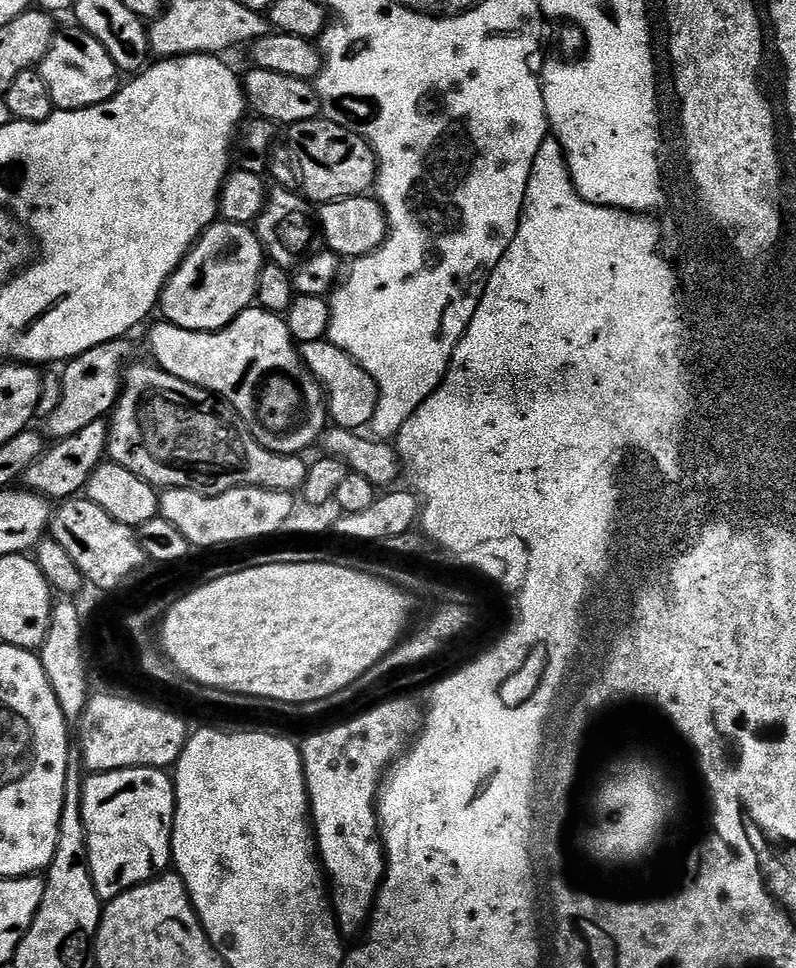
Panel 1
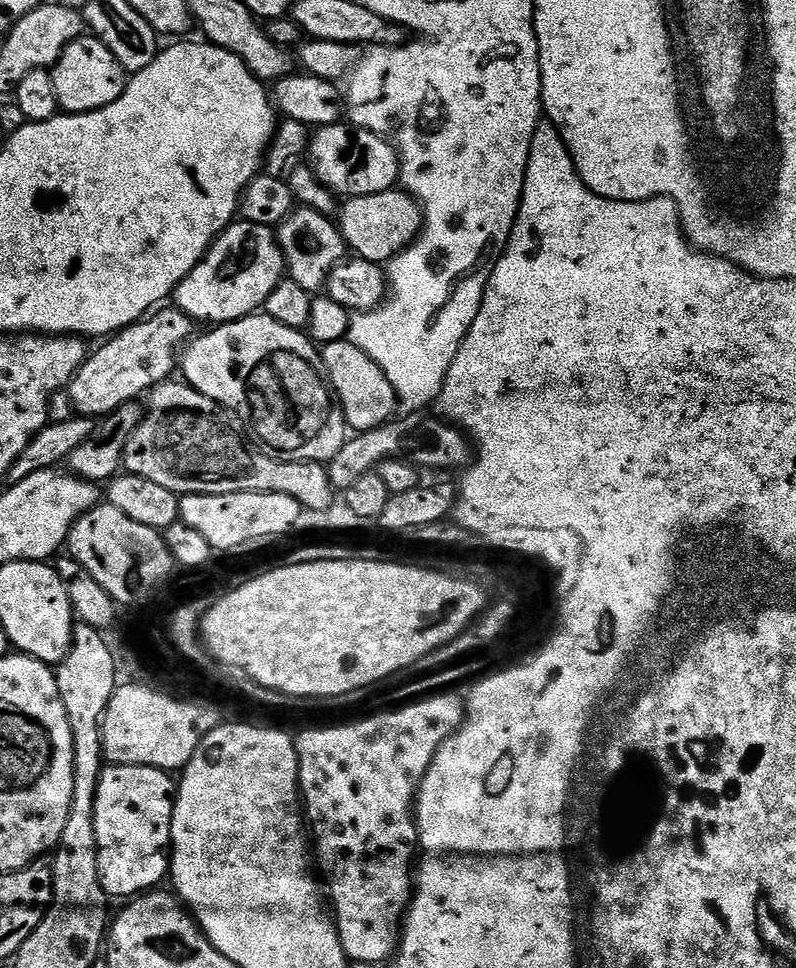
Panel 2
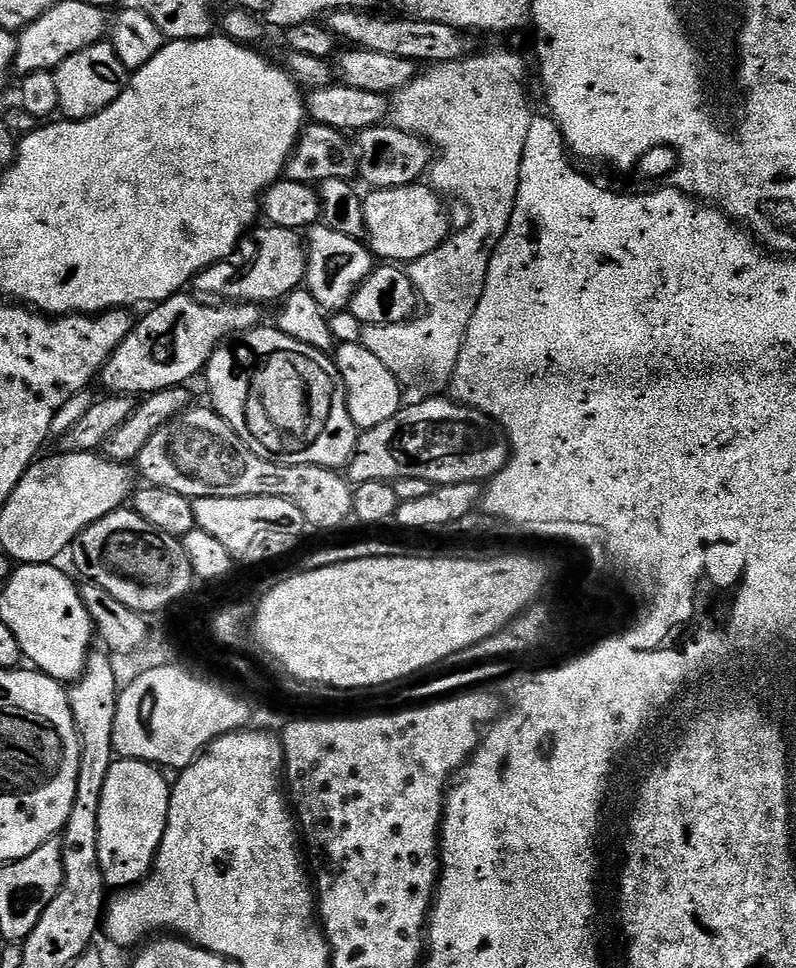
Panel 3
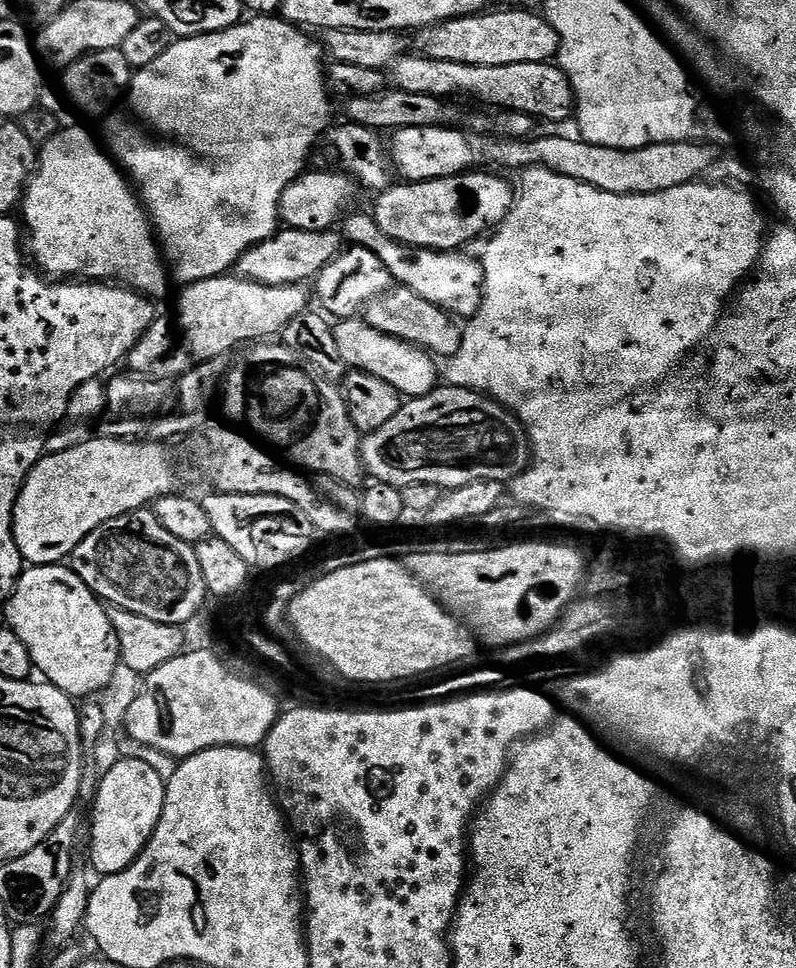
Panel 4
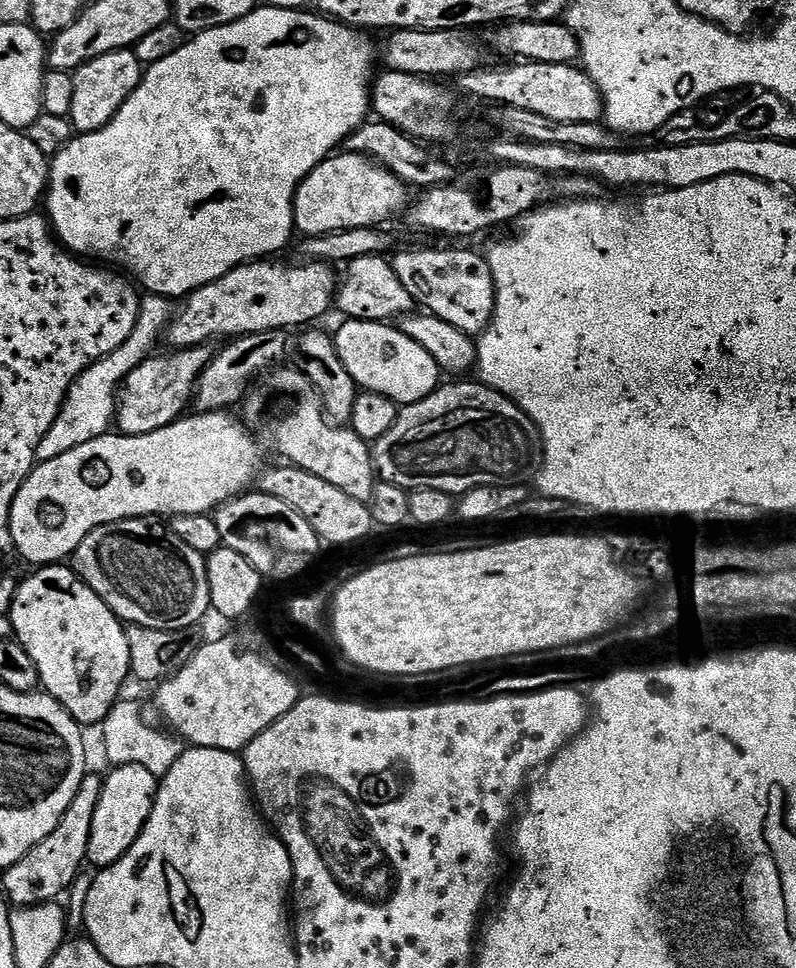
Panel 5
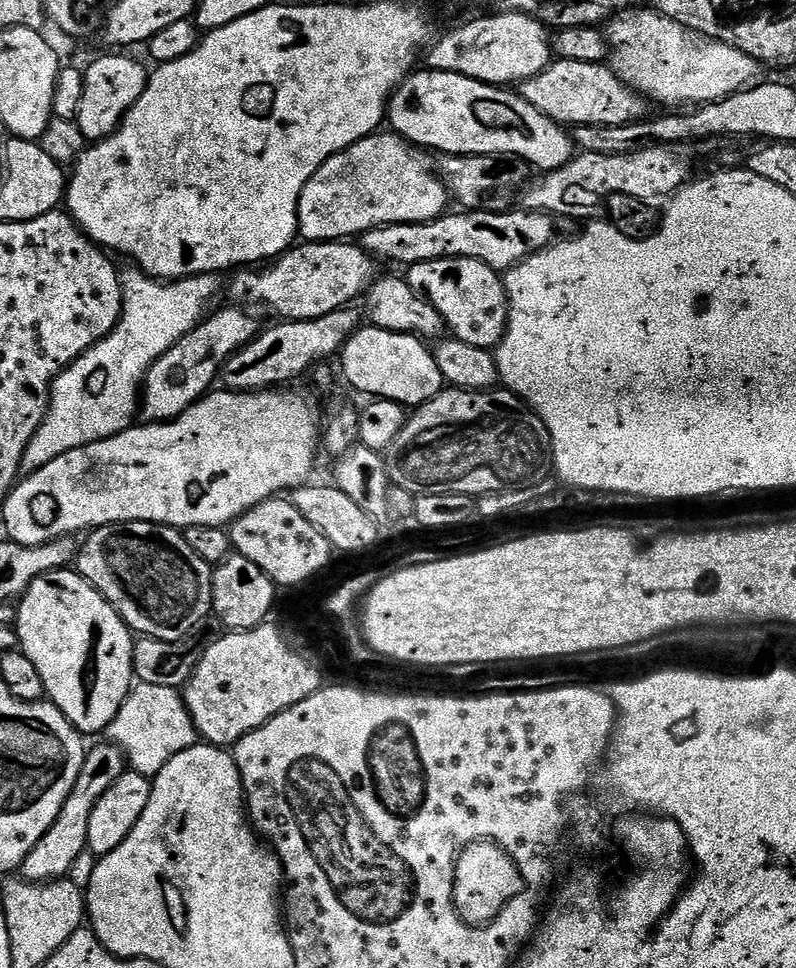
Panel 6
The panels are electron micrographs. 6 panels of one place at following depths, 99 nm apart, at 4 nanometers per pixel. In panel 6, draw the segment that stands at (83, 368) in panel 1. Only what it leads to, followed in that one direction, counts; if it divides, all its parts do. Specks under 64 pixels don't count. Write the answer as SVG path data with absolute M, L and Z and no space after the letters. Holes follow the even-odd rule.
M322 240L319 242L304 242L293 246L282 256L276 257L263 270L240 270L232 280L232 296L237 305L265 304L281 321L313 320L322 318L322 314L330 314L339 308L349 307L353 302L365 295L368 289L378 279L378 261L365 248L356 242L333 242Z

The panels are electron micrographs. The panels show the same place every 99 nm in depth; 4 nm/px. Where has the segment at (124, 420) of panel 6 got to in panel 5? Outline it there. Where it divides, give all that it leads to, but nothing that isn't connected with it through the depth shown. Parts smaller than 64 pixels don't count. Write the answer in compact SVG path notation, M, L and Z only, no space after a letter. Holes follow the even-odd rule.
M148 294L141 299L140 313L138 322L134 326L134 334L130 334L130 338L126 338L126 342L122 342L122 346L118 346L118 350L114 350L114 354L89 366L72 383L68 397L64 400L64 405L60 407L60 413L54 426L50 426L46 438L42 438L42 442L38 446L37 461L43 462L50 458L58 458L58 454L66 454L66 450L74 450L74 446L82 446L82 442L90 442L94 438L103 436L113 427L116 419L118 393L124 379L128 377L130 370L134 370L142 361L149 359L156 339L159 336L161 339L162 333L167 329L174 315L174 308L168 304L171 303L167 296Z

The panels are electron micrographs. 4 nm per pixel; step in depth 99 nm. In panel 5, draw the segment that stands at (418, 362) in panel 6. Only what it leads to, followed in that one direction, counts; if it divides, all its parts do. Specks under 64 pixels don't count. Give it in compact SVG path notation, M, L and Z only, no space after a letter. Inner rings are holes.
M349 320L343 321L337 332L334 332L338 358L342 358L342 366L346 366L346 371L350 373L350 378L354 378L357 389L382 394L390 398L397 406L422 402L432 392L435 392L442 383L442 373L438 362L430 358L427 350L422 350L414 338L410 338L405 332L401 332L399 327L388 322L378 320Z

